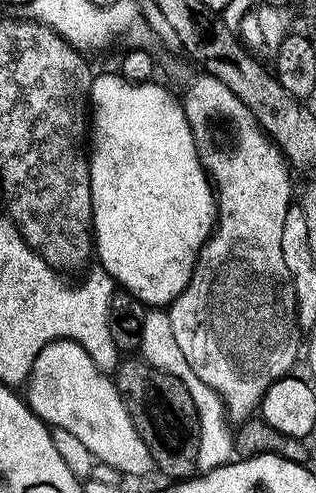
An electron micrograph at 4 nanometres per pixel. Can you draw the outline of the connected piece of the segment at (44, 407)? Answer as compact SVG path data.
M71 338L46 342L34 358L25 390L24 401L40 421L72 432L101 465L103 462L122 474L146 474L155 469L148 444L140 440L115 379L94 363L94 357L79 342Z

